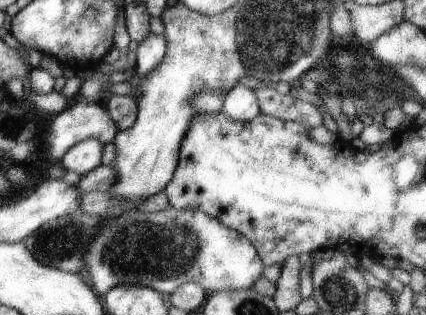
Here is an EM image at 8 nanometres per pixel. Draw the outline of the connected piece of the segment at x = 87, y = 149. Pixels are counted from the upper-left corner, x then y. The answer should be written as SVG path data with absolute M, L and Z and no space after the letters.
M93 138L83 140L68 149L60 163L66 170L76 172L79 176L82 176L102 164L103 145Z

